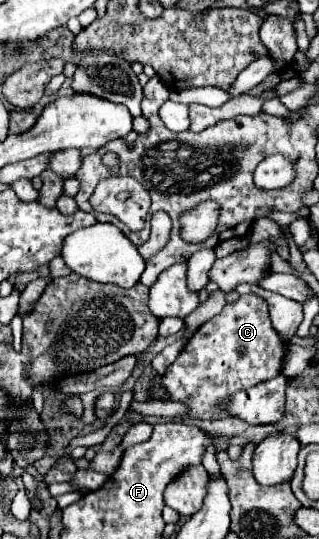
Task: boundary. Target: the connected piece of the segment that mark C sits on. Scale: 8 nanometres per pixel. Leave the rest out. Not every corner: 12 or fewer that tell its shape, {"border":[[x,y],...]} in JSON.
{"border":[[266,299],[226,303],[160,375],[190,419],[282,371]]}

